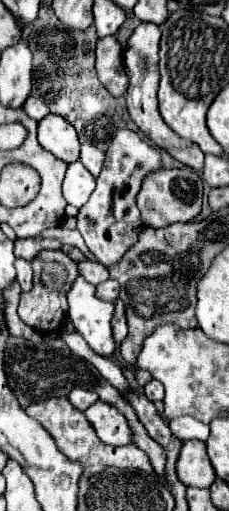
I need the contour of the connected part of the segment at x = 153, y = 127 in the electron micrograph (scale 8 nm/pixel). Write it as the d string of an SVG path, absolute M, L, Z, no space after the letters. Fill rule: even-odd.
M141 22L129 42L127 42L127 50L123 54L123 62L125 62L125 70L129 76L129 90L125 92L125 100L127 100L127 110L131 120L139 126L139 130L161 150L167 150L175 160L179 160L181 164L201 172L203 170L203 152L199 150L197 144L183 140L177 132L169 130L169 126L165 126L159 108L157 108L157 86L159 86L159 38L161 38L161 30L157 24L149 24L149 22Z

